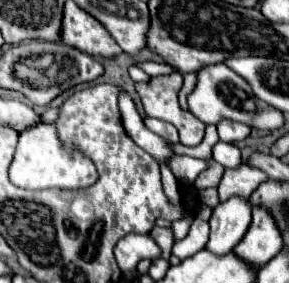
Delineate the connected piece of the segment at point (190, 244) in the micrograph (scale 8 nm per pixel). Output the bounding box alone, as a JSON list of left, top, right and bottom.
[173,218,209,260]

